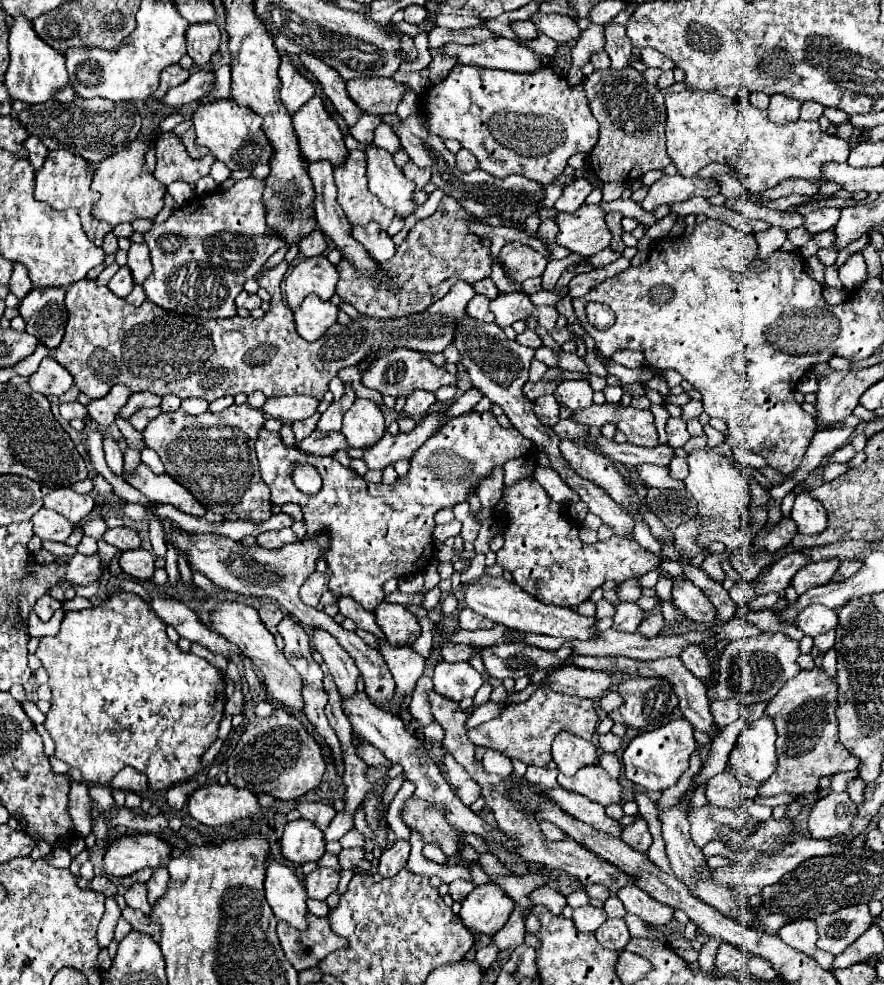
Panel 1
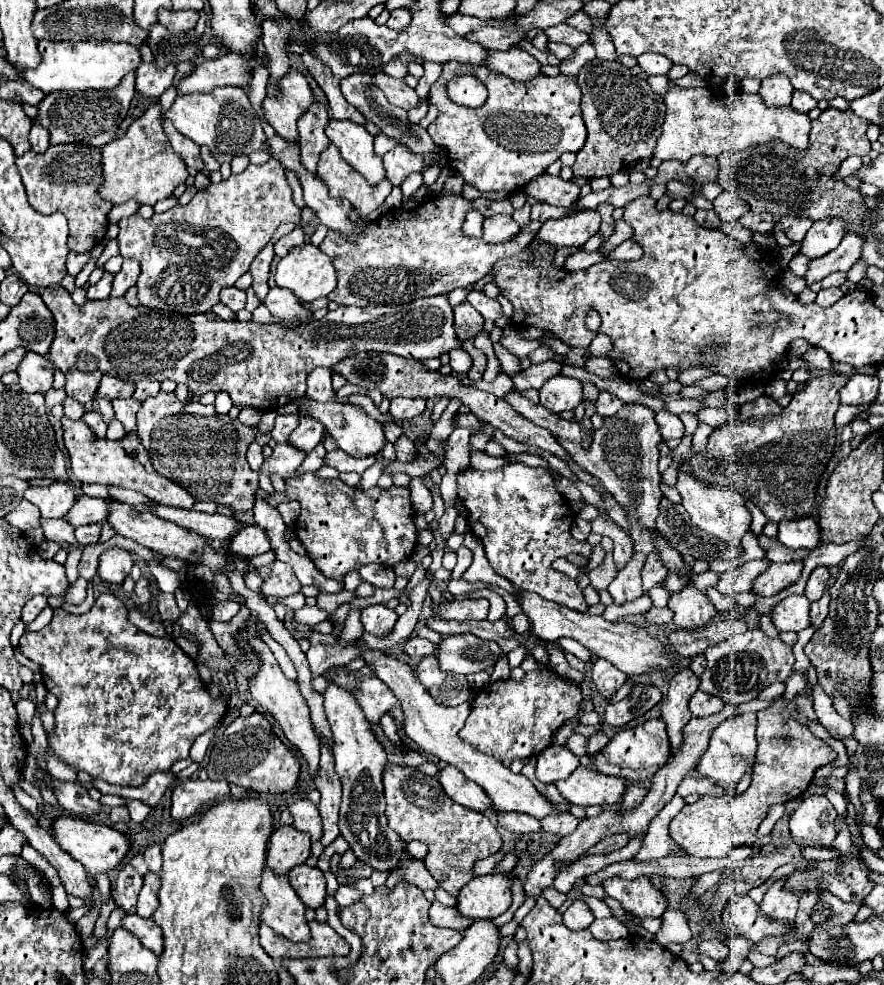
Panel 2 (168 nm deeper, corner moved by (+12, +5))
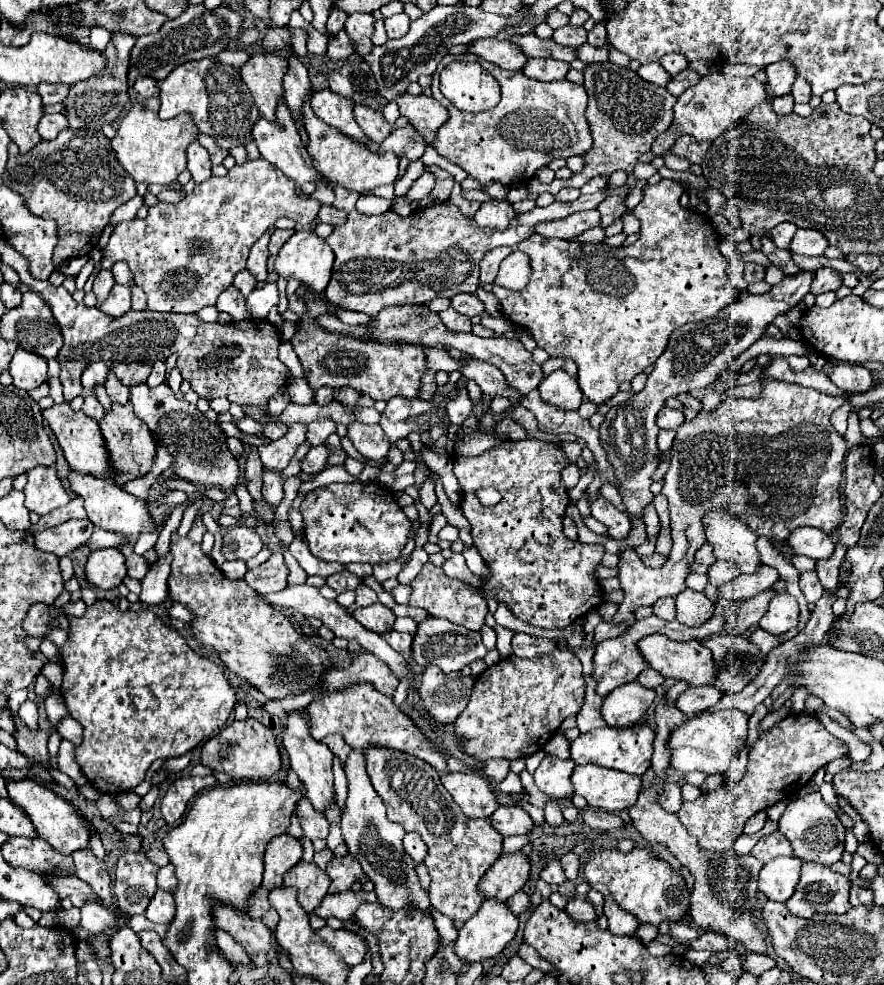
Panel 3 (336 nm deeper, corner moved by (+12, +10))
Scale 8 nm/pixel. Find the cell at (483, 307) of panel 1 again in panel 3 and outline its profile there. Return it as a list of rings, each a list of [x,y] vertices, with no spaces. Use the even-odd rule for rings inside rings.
[[[449,308],[445,312],[441,312],[439,318],[451,332],[471,332],[469,318],[461,318],[461,314],[453,314],[453,310],[449,310]]]

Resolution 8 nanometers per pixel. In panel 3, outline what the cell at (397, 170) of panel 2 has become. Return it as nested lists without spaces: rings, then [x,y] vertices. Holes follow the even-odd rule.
[[[407,124],[403,128],[397,128],[391,132],[379,146],[379,152],[393,150],[399,158],[409,158],[409,160],[419,160],[425,152],[425,140],[421,134],[415,130],[415,126]]]

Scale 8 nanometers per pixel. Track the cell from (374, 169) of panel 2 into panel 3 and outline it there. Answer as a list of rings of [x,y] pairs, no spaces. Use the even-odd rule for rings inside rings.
[[[323,88],[323,90],[319,90],[319,92],[313,94],[311,106],[313,106],[315,114],[325,124],[341,130],[343,134],[347,134],[349,138],[353,138],[357,142],[369,144],[369,140],[363,136],[363,130],[359,128],[359,124],[355,122],[355,116],[353,116],[355,100],[345,98],[341,94],[333,94],[331,90]]]

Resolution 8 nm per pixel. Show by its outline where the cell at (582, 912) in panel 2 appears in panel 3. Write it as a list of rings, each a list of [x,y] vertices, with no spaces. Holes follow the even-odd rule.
[[[573,898],[573,900],[569,900],[565,912],[567,912],[575,922],[591,922],[591,920],[597,918],[593,904],[591,904],[589,900],[583,900],[583,898]]]

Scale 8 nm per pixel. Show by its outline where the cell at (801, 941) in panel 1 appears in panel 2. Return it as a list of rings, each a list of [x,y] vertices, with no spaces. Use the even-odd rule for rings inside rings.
[[[785,879],[775,881],[767,895],[761,901],[761,911],[773,919],[773,921],[787,921],[787,923],[795,923],[795,915],[797,915],[797,899],[793,899],[793,895],[789,895],[789,891],[785,891],[783,887]]]

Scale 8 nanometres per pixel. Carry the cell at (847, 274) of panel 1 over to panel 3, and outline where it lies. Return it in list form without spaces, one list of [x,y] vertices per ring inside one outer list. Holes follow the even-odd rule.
[[[817,268],[811,282],[811,294],[819,296],[823,292],[835,292],[841,288],[841,274],[833,268]]]

